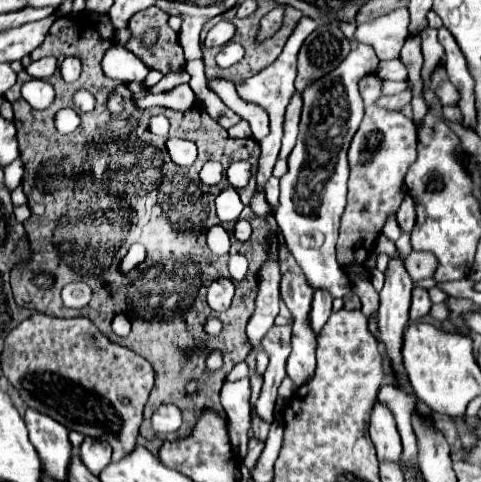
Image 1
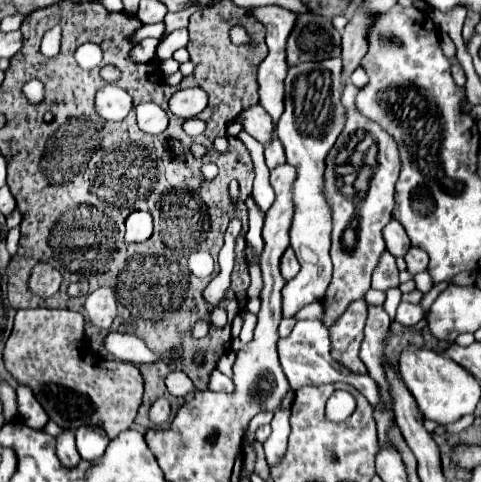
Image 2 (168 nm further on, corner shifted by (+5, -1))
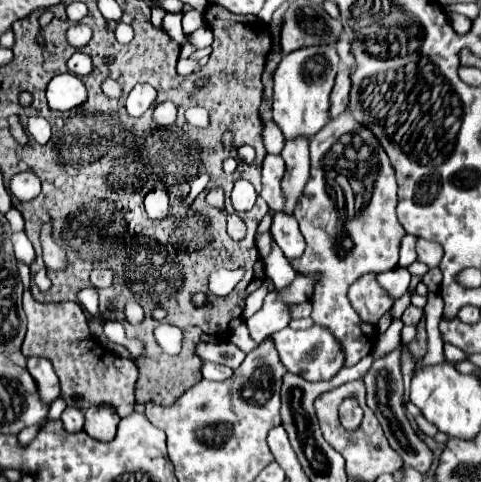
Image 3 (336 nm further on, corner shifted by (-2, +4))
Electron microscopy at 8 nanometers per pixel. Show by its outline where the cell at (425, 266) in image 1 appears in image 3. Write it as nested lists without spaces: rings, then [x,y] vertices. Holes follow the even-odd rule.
[[[417,239],[417,259],[427,267],[437,267],[443,257],[443,247],[439,243],[431,243],[427,239]]]

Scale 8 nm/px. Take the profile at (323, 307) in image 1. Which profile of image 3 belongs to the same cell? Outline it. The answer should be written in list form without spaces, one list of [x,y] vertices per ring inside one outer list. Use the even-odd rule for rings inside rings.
[[[313,325],[311,329],[305,329],[305,331],[295,331],[291,327],[285,327],[277,333],[273,333],[271,339],[273,339],[273,345],[275,345],[285,369],[295,375],[301,375],[307,381],[331,379],[343,367],[343,351],[341,351],[339,341],[327,329],[323,329],[319,325]]]

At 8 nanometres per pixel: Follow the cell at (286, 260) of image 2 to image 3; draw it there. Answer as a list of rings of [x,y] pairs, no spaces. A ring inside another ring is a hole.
[[[275,213],[273,225],[271,225],[271,235],[287,259],[299,257],[305,249],[305,239],[299,231],[299,225],[297,225],[295,217],[289,213]]]

